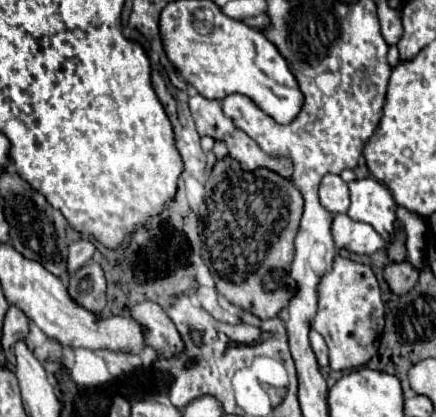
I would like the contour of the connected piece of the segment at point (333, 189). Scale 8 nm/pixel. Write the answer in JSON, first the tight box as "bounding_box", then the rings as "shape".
{"bounding_box":[320,175,350,213],"shape":[[[324,175],[320,183],[320,203],[330,213],[346,213],[350,205],[348,183],[340,175]]]}

